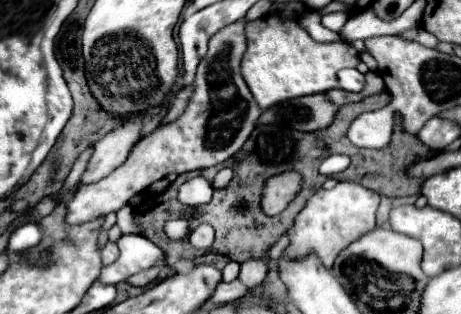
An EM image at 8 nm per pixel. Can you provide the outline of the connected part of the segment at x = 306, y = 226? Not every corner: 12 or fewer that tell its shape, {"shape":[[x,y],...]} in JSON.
{"shape":[[340,181],[296,215],[284,257],[328,271],[376,229],[380,195]]}

